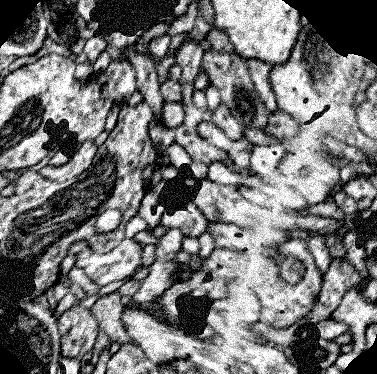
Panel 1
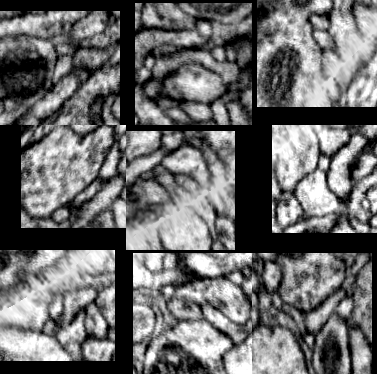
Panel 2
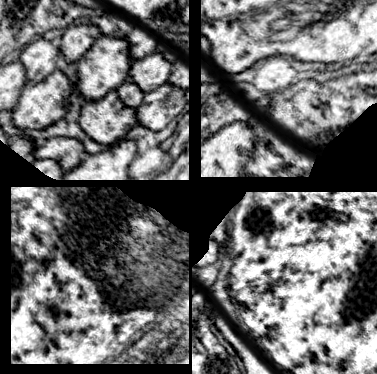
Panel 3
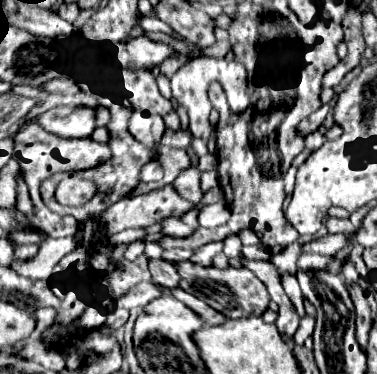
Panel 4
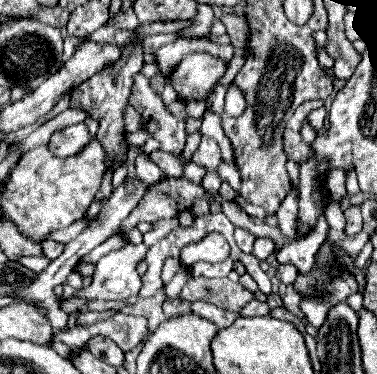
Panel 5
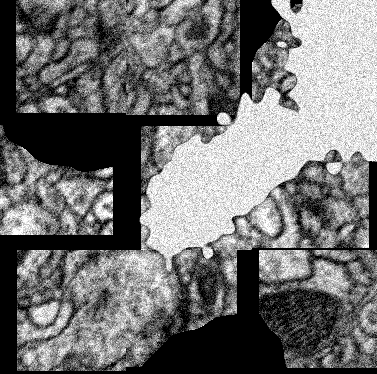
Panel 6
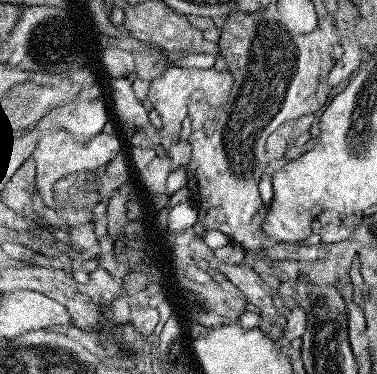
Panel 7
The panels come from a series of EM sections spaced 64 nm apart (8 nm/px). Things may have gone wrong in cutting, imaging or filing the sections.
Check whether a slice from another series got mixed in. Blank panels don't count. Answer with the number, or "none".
3

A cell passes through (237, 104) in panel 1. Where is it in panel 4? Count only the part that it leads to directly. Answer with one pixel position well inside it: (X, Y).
(236, 292)

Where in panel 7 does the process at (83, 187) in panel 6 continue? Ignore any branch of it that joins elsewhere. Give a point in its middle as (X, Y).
(149, 20)

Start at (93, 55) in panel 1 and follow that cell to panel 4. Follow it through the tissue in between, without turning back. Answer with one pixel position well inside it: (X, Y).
(334, 226)

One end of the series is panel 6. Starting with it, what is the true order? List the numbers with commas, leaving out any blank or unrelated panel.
6, 2, 5, 1, 7, 4

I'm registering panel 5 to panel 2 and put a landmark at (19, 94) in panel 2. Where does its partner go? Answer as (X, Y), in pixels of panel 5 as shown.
(24, 77)

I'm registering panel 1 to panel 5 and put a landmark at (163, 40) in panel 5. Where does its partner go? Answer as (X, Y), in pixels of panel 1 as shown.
(99, 307)

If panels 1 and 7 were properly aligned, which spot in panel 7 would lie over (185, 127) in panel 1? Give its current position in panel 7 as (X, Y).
(198, 239)

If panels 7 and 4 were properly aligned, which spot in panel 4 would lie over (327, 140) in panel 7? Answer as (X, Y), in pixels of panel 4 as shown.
(339, 133)

